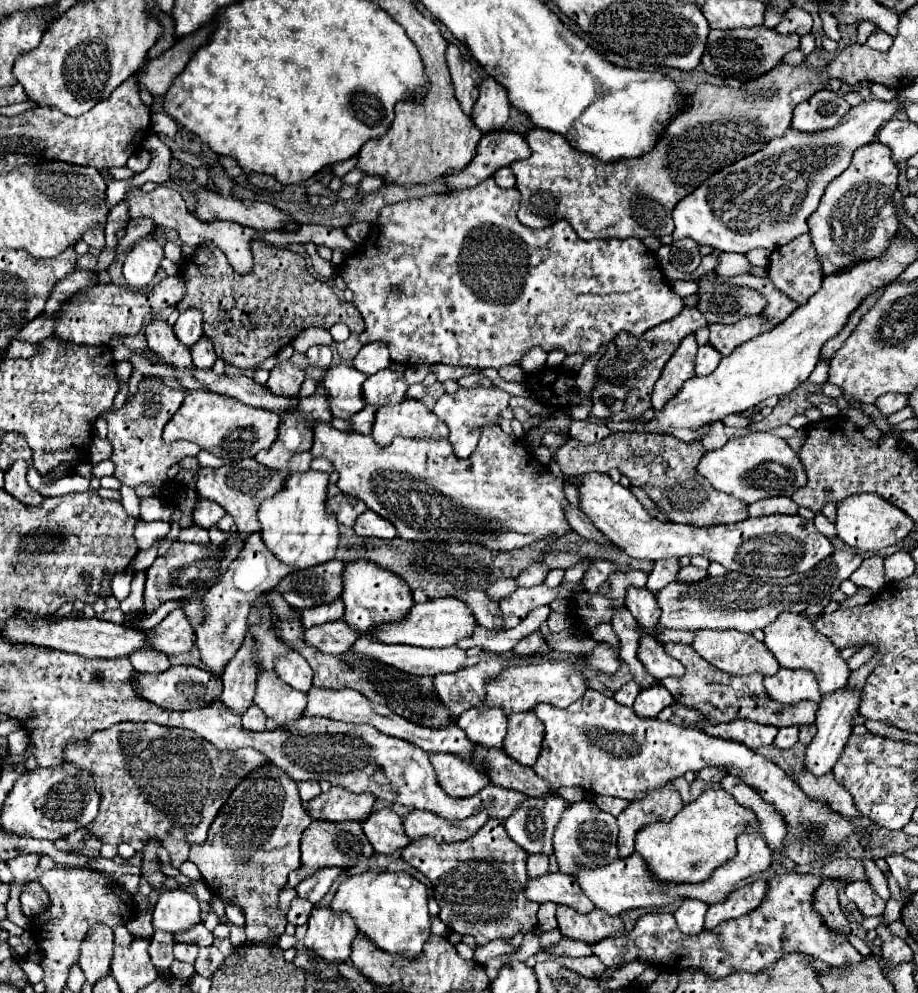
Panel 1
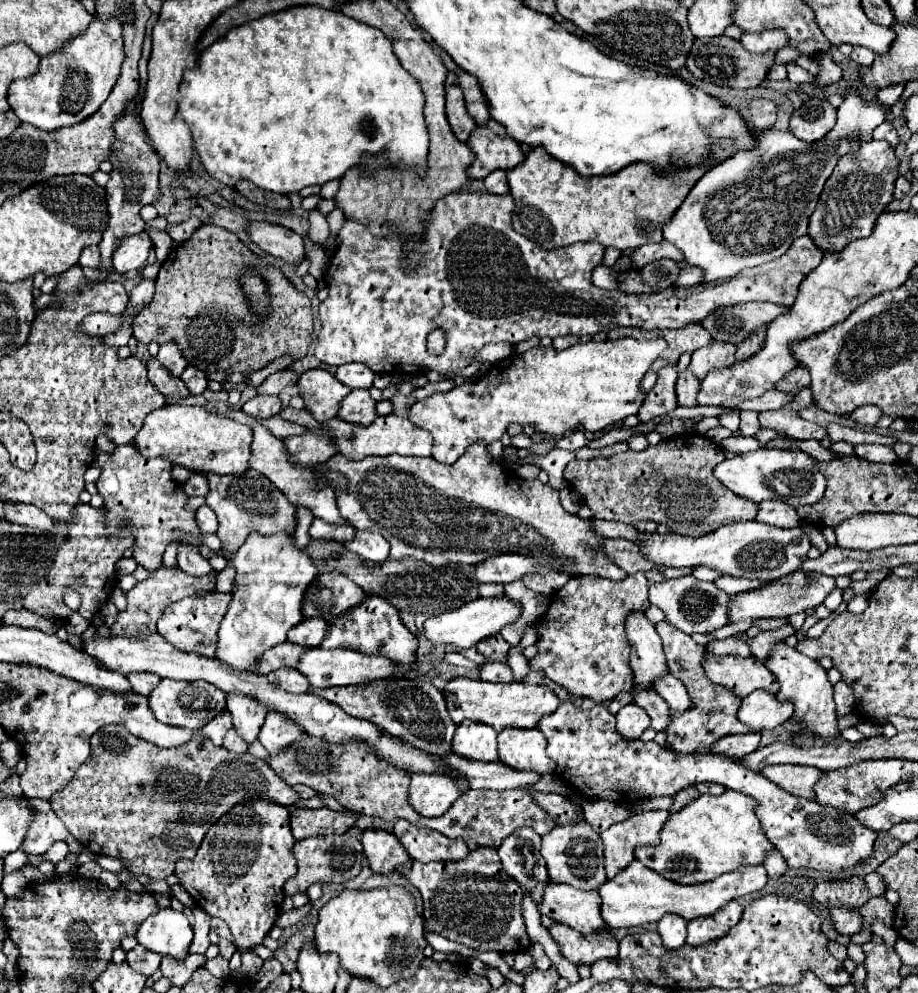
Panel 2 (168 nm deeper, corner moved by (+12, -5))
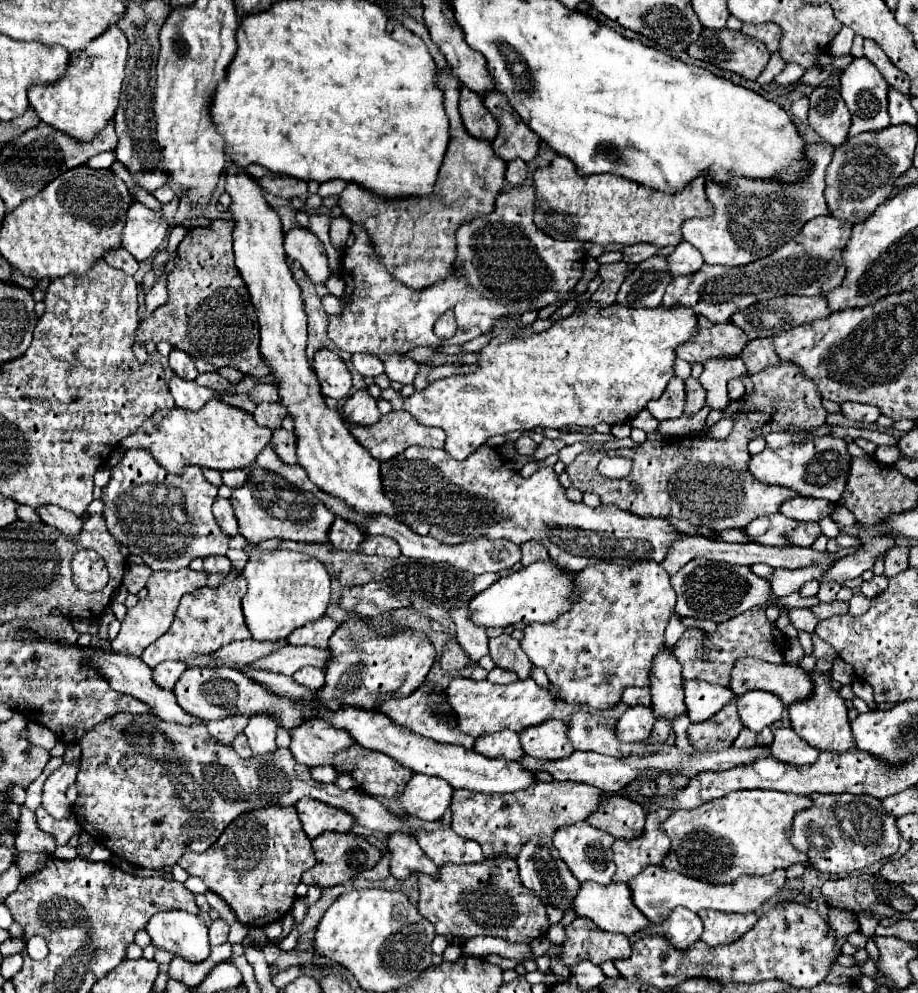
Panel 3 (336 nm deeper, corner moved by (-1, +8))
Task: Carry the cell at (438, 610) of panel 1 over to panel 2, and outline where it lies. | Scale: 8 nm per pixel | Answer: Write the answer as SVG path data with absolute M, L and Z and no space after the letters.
M506 595L500 597L478 597L454 611L446 611L442 615L430 617L424 623L424 637L432 643L444 643L444 645L458 645L458 647L472 647L482 639L488 639L492 635L498 635L502 627L518 621L522 615L522 603L514 601Z

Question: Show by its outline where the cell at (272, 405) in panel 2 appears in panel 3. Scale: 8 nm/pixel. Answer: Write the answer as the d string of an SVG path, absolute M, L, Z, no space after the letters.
M261 402L261 404L257 404L253 416L255 416L257 424L269 426L271 430L275 430L281 426L283 418L287 416L287 408L281 402Z

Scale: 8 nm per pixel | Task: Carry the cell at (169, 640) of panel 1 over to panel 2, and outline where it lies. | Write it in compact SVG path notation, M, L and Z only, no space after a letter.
M212 591L202 597L186 597L182 601L176 601L168 605L168 609L164 609L162 617L158 619L158 633L176 649L194 651L204 657L214 657L216 641L218 641L218 625L230 601L232 601L232 593L220 593L220 591Z

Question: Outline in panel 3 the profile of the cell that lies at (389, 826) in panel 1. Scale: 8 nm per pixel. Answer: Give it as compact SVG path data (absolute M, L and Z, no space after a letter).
M393 832L387 838L387 850L391 854L391 874L395 878L407 878L411 872L425 872L435 876L437 866L427 858L417 840L403 832Z

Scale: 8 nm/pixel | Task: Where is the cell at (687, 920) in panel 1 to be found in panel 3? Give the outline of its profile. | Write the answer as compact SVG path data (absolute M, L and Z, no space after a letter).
M675 908L669 914L669 918L663 922L663 932L675 948L685 950L695 940L699 940L701 932L703 932L703 924L695 912L687 910L687 908Z

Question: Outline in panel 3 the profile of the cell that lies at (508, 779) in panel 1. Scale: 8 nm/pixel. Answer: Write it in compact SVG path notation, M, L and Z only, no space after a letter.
M601 796L601 802L595 812L589 814L587 822L599 830L609 832L615 838L635 838L643 832L647 812L641 804L625 796Z

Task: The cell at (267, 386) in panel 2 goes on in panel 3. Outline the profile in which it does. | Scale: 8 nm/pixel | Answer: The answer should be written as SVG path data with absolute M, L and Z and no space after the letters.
M259 382L255 388L251 388L251 396L255 402L277 402L279 390L275 382Z

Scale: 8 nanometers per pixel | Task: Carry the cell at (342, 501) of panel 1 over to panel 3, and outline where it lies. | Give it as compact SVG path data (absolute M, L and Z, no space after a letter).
M335 518L335 522L329 528L329 540L331 544L335 544L337 548L345 548L345 550L357 550L357 546L361 544L361 540L365 538L365 532L361 528L357 528L355 524L343 520L343 518Z

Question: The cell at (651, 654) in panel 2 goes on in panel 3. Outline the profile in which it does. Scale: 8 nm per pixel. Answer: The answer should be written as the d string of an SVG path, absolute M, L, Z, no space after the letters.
M663 644L661 652L653 658L653 668L649 674L649 688L655 716L665 716L673 720L673 716L685 712L683 704L683 676L681 664L673 656L673 648Z

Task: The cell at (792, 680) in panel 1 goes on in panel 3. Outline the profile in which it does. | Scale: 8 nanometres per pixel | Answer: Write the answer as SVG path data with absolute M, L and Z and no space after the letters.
M753 690L739 696L737 708L743 726L751 728L753 732L761 732L765 726L771 726L781 718L785 704L779 696L773 696L771 692Z

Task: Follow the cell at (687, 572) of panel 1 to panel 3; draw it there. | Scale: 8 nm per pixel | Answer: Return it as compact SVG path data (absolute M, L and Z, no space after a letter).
M697 558L697 560L687 562L677 574L671 576L671 586L677 594L675 612L679 616L725 622L751 608L767 610L769 606L777 606L779 612L785 612L789 616L791 624L797 630L805 630L811 634L819 622L817 616L809 608L789 608L785 604L779 604L777 596L771 590L771 584L765 578L755 576L747 566L735 566L727 562L711 562L705 558Z

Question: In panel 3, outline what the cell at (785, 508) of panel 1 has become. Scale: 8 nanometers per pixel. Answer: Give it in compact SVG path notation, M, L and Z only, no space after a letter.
M795 496L791 500L785 500L779 508L781 514L793 520L805 520L805 522L817 522L823 516L829 516L833 512L835 504L829 500L813 500L813 498L803 498Z

